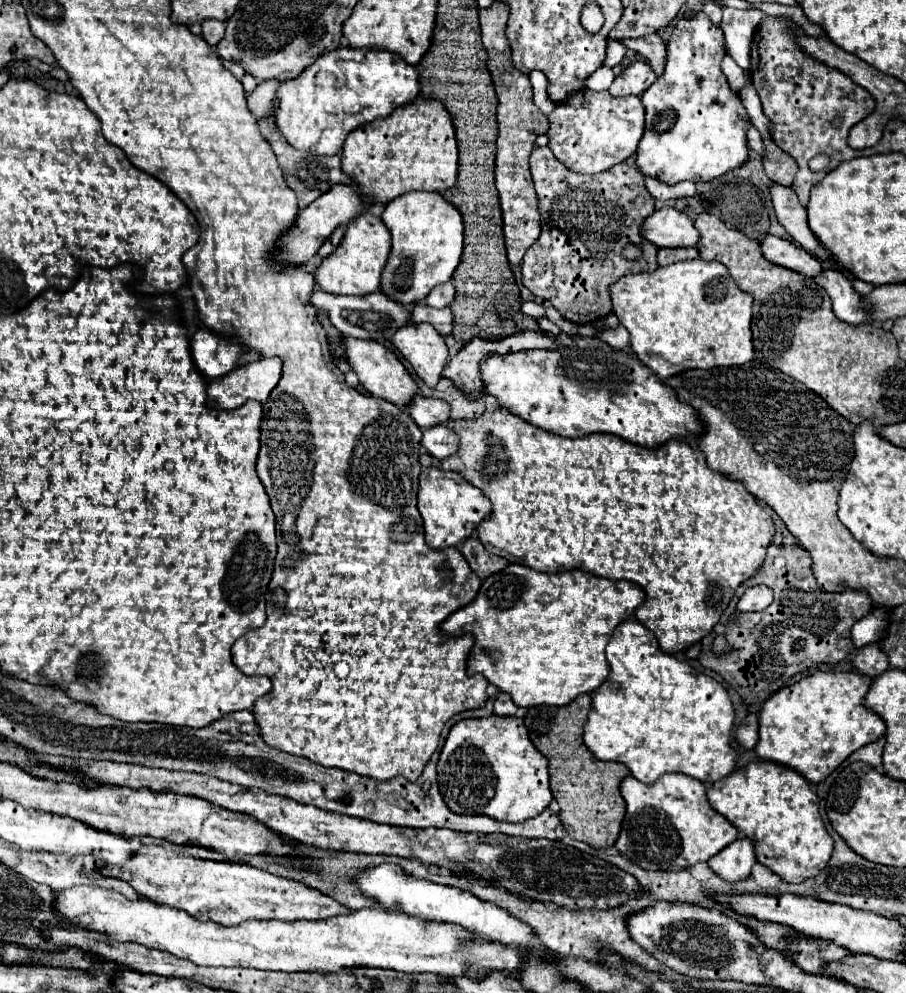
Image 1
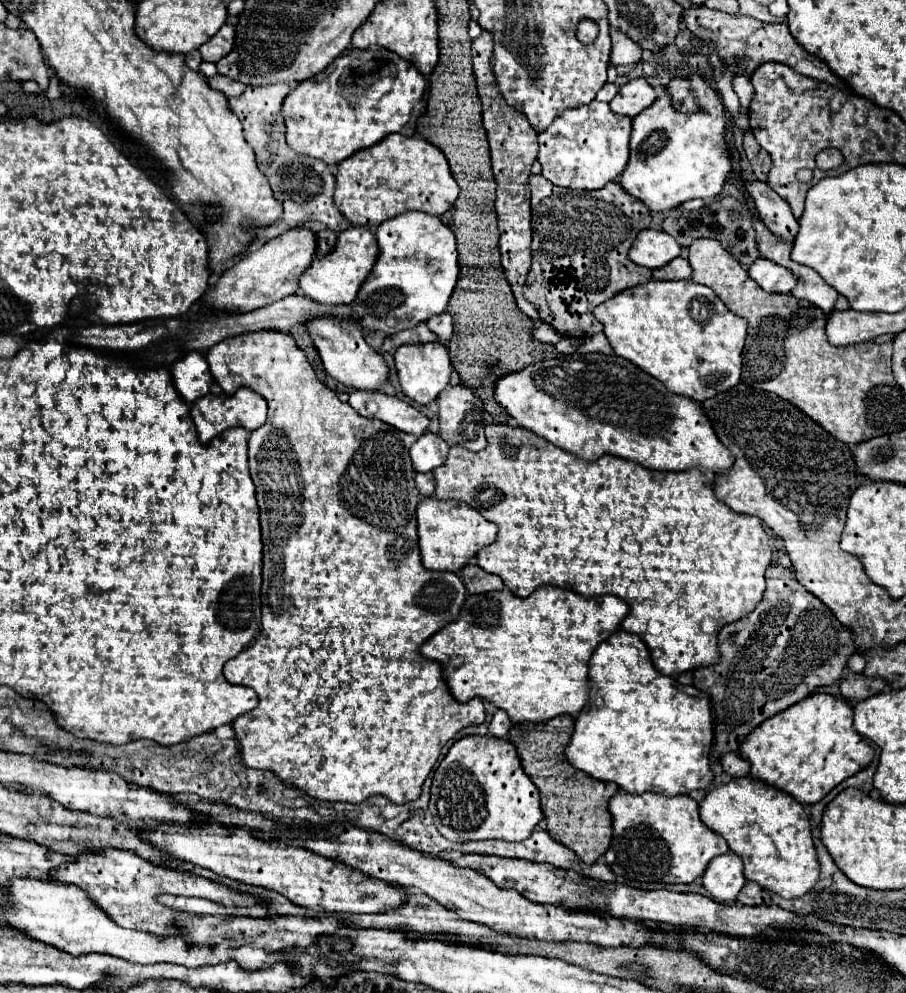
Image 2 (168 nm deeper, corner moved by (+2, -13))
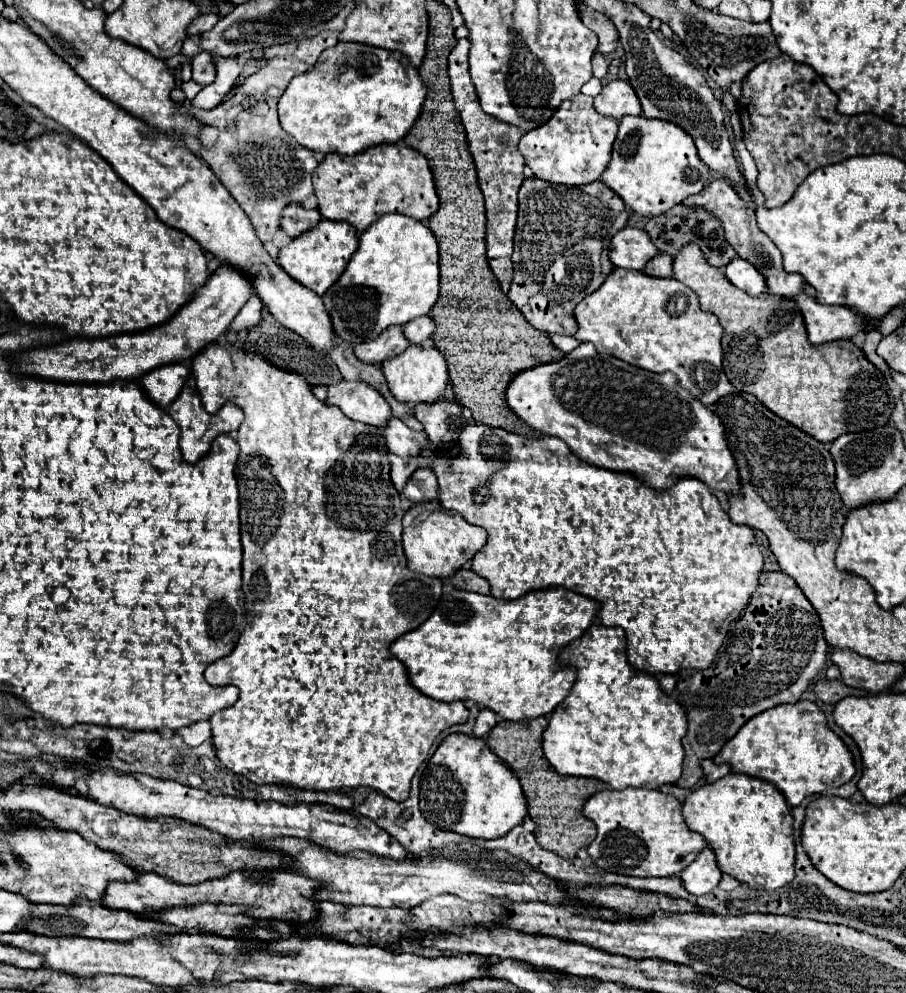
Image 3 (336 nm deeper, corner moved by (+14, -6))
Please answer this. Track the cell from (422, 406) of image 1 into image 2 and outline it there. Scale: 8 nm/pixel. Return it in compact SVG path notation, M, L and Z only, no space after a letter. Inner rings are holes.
M353 391L349 403L359 415L381 419L403 433L421 437L429 431L431 419L399 397L391 397L379 391Z

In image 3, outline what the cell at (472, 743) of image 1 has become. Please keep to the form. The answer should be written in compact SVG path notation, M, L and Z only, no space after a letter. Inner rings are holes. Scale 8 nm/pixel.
M449 734L435 750L421 776L419 808L435 828L471 838L501 838L527 816L527 800L515 772L489 750L483 738L465 734Z

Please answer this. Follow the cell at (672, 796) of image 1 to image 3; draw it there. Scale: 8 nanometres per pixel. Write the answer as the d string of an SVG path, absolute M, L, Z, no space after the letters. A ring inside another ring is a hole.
M603 790L585 802L583 814L597 826L597 836L587 852L593 862L607 872L641 878L677 876L707 846L703 836L697 836L697 832L687 828L681 814L681 802L675 796L657 790Z

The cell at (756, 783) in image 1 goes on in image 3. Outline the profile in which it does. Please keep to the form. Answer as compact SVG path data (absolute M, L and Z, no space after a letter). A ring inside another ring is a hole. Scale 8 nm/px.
M731 772L713 784L693 790L683 802L683 818L693 832L707 840L721 872L735 880L755 890L777 890L793 880L793 816L773 784Z

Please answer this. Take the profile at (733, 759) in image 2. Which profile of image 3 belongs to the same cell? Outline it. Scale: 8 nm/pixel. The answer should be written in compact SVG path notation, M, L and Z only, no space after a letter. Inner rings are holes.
M705 760L705 764L701 764L701 766L703 766L707 782L715 782L715 780L719 780L719 778L723 778L723 776L727 776L731 772L731 768L727 764L717 766L713 760Z

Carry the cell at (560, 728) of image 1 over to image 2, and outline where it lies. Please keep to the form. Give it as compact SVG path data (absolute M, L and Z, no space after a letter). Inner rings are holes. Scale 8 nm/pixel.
M561 715L543 723L515 723L509 731L509 741L515 743L525 773L539 787L541 809L549 835L575 851L583 863L593 865L611 843L613 821L609 799L619 791L619 785L593 779L567 761L565 747L571 741L573 727L575 719L571 715Z

